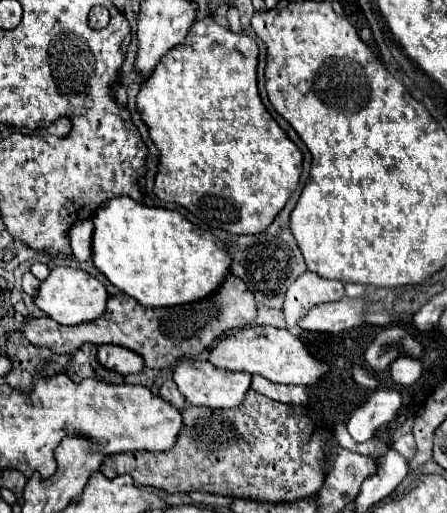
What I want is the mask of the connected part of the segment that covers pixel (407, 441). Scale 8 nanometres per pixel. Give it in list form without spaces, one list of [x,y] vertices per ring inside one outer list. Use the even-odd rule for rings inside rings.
[[[404,435],[399,440],[393,442],[391,448],[398,451],[406,459],[411,459],[415,455],[416,444],[412,435]]]

